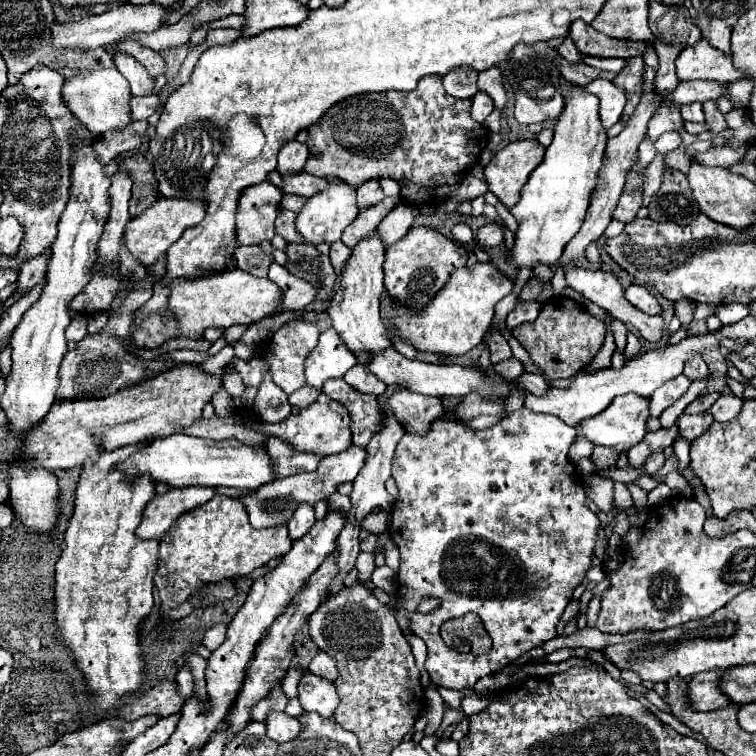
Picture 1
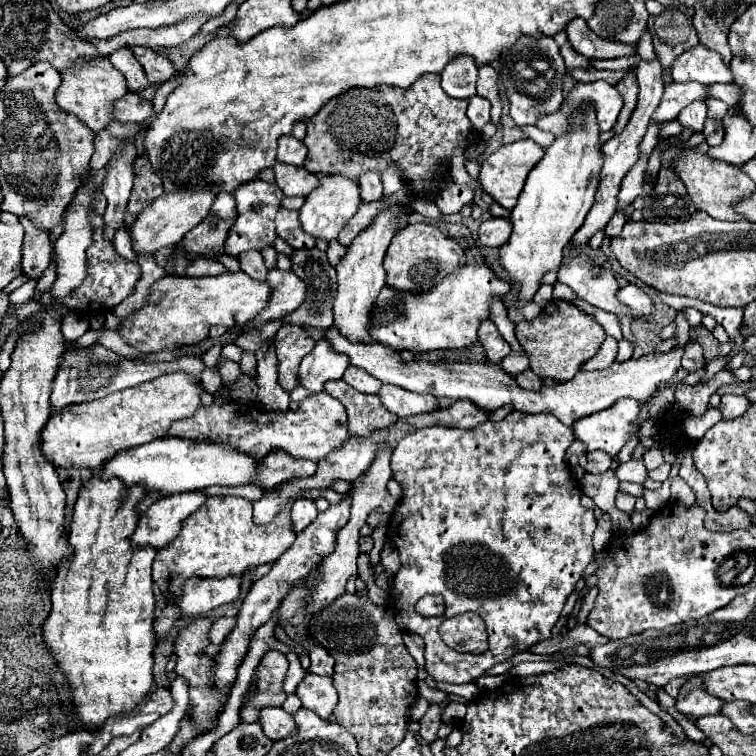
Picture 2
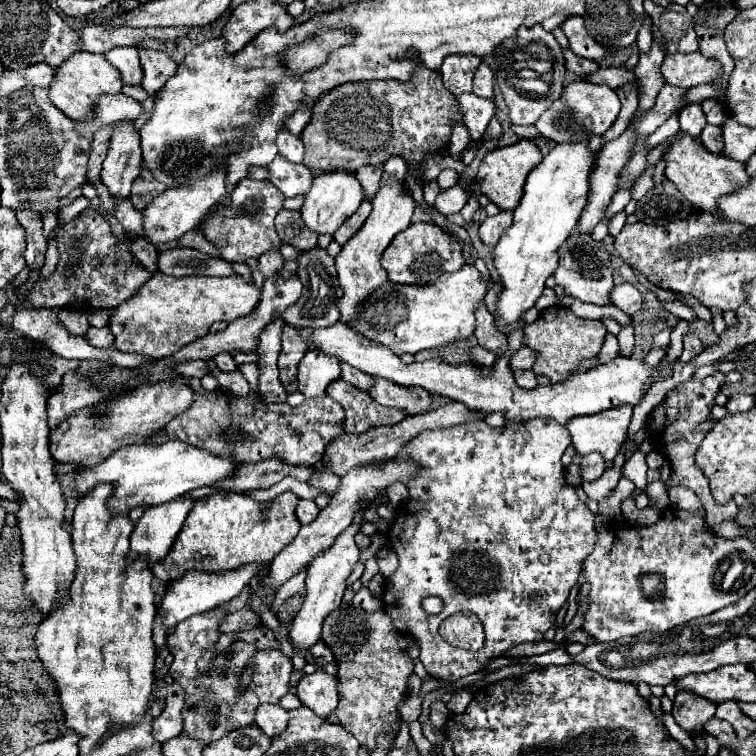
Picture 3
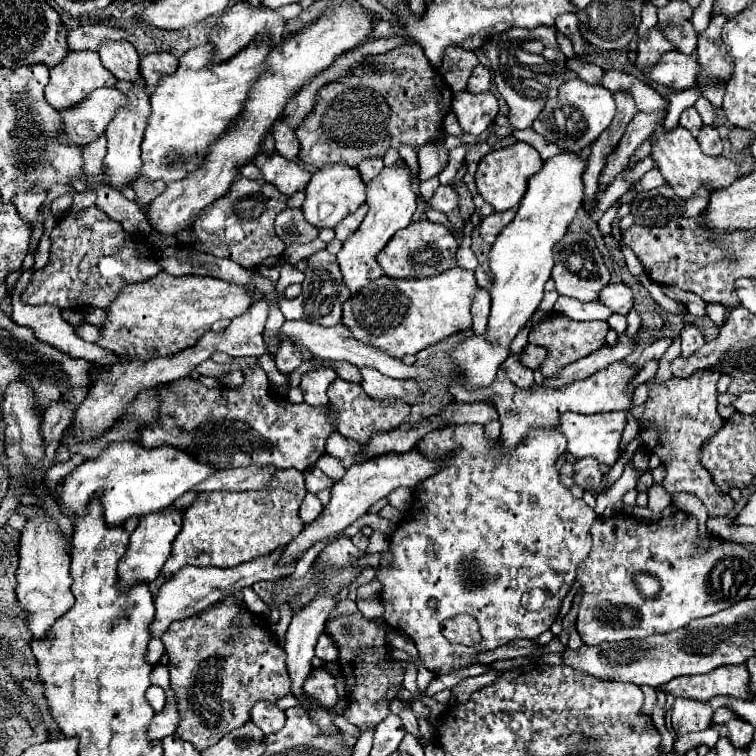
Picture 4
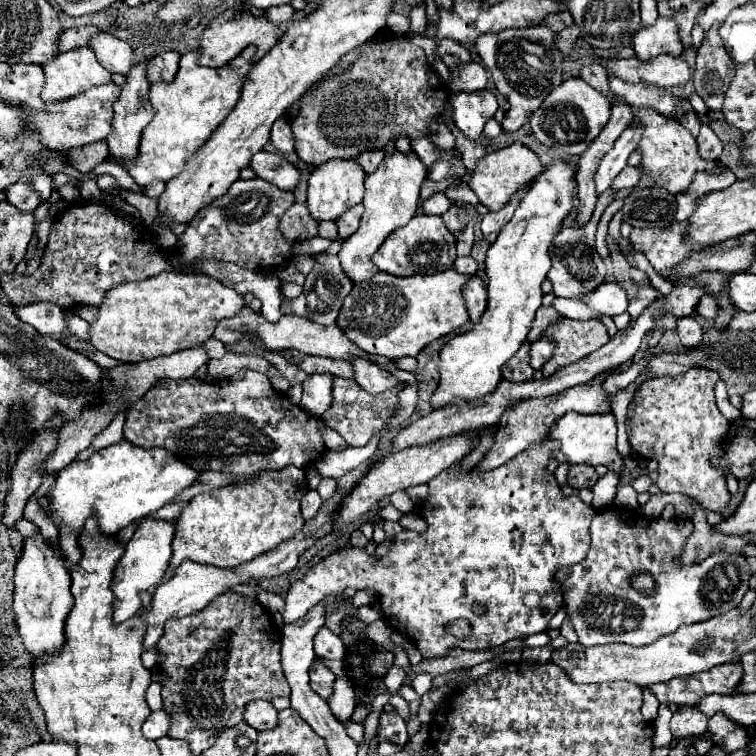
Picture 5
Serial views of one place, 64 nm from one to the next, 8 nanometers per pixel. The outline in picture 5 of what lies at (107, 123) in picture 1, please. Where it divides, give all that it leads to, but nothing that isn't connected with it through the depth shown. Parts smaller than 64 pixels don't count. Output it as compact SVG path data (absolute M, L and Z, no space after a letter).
M88 46L56 54L56 58L42 64L42 70L46 78L42 90L44 102L60 102L72 98L74 94L86 92L92 86L110 82L110 72L98 64Z

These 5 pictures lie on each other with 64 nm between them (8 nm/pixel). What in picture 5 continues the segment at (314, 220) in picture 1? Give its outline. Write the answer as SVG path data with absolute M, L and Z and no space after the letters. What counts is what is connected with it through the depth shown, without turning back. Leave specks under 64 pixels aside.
M332 160L316 166L308 180L308 208L314 220L336 220L350 206L362 202L364 196L364 168L358 160Z

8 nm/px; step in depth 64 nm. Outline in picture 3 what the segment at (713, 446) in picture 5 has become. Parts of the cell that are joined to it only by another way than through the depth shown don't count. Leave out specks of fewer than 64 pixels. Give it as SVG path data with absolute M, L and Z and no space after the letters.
M722 372L706 376L704 380L692 378L688 382L682 382L680 386L670 390L664 396L664 400L650 412L648 424L646 424L646 430L648 430L650 440L652 440L652 448L658 450L660 454L664 454L664 458L668 460L668 464L672 468L672 476L670 476L668 488L684 486L684 488L690 488L692 492L696 492L696 496L700 498L700 502L706 508L708 526L720 524L722 520L730 520L738 512L738 506L734 502L716 504L716 500L712 498L712 490L708 486L708 478L704 476L704 472L694 462L694 454L696 454L700 442L704 440L704 436L708 434L706 430L712 430L712 426L716 424L716 420L712 420L712 408L716 404L714 398L720 392L722 382L724 382L724 374Z

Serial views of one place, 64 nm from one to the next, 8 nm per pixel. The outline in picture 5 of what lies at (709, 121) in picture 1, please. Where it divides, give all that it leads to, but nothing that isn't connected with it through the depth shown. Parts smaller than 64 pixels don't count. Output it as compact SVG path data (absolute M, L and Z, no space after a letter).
M702 126L700 128L700 136L698 140L698 148L700 148L700 156L704 160L718 160L722 154L722 140L712 132L710 126Z

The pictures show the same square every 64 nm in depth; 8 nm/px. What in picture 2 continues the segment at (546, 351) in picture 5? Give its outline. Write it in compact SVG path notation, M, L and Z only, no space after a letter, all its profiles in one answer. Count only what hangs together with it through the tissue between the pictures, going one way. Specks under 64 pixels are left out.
M512 350L508 358L502 360L502 366L508 370L508 374L516 376L528 368L528 354L524 354L524 350Z

